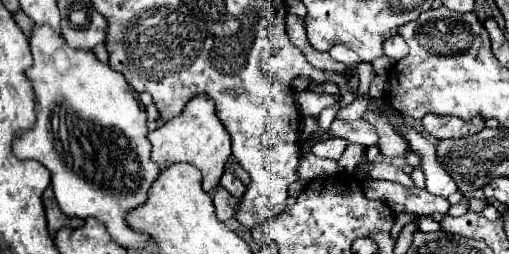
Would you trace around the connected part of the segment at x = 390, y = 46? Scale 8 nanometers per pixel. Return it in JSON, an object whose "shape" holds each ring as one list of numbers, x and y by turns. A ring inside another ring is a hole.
{"shape":[[399,34,391,36,383,46,385,46,385,54,387,54,389,58,393,58,393,60,401,60,401,58,405,58,407,52,409,52,405,40,403,40]]}

